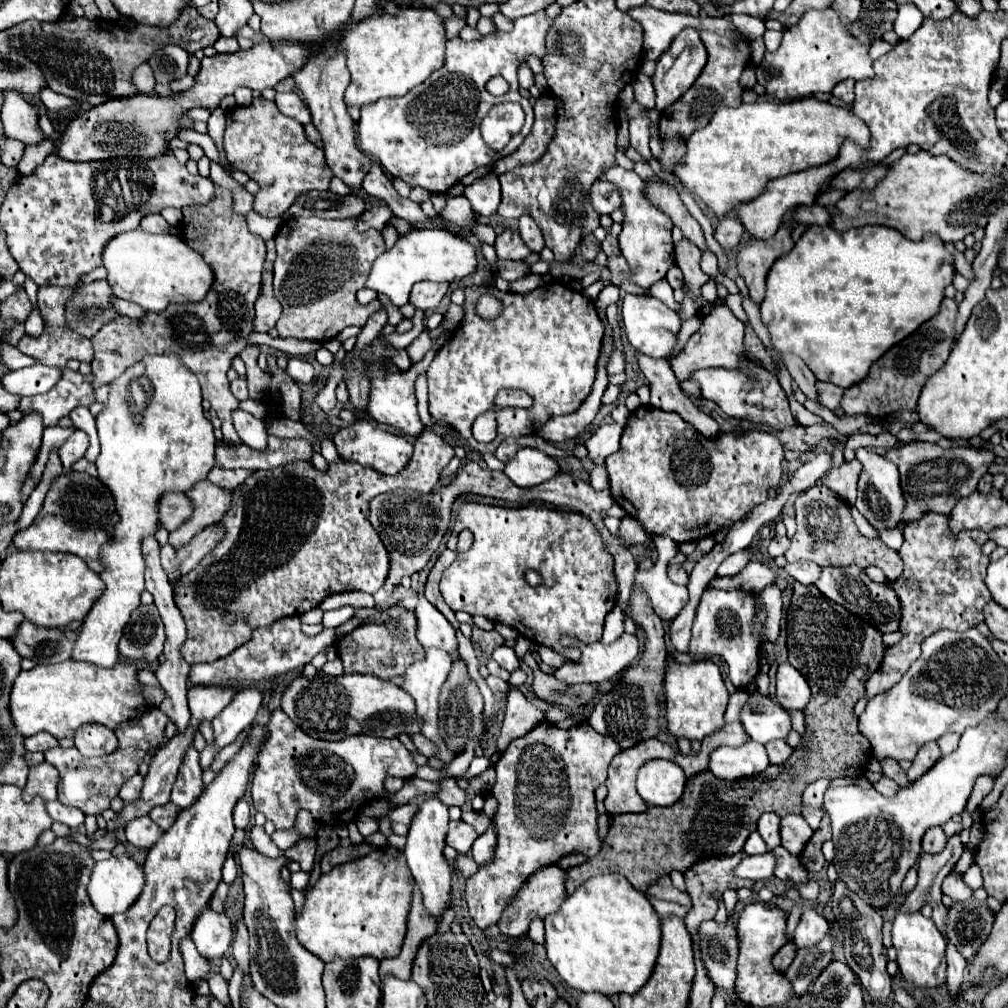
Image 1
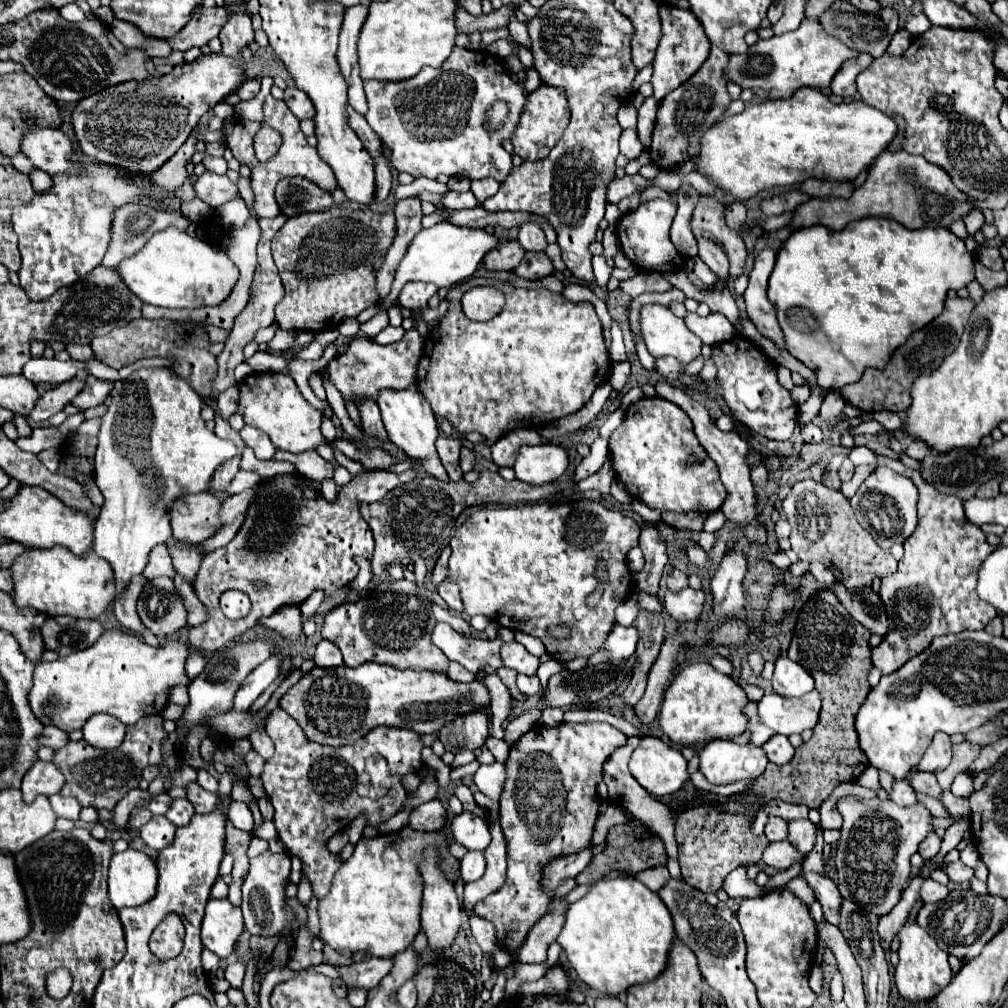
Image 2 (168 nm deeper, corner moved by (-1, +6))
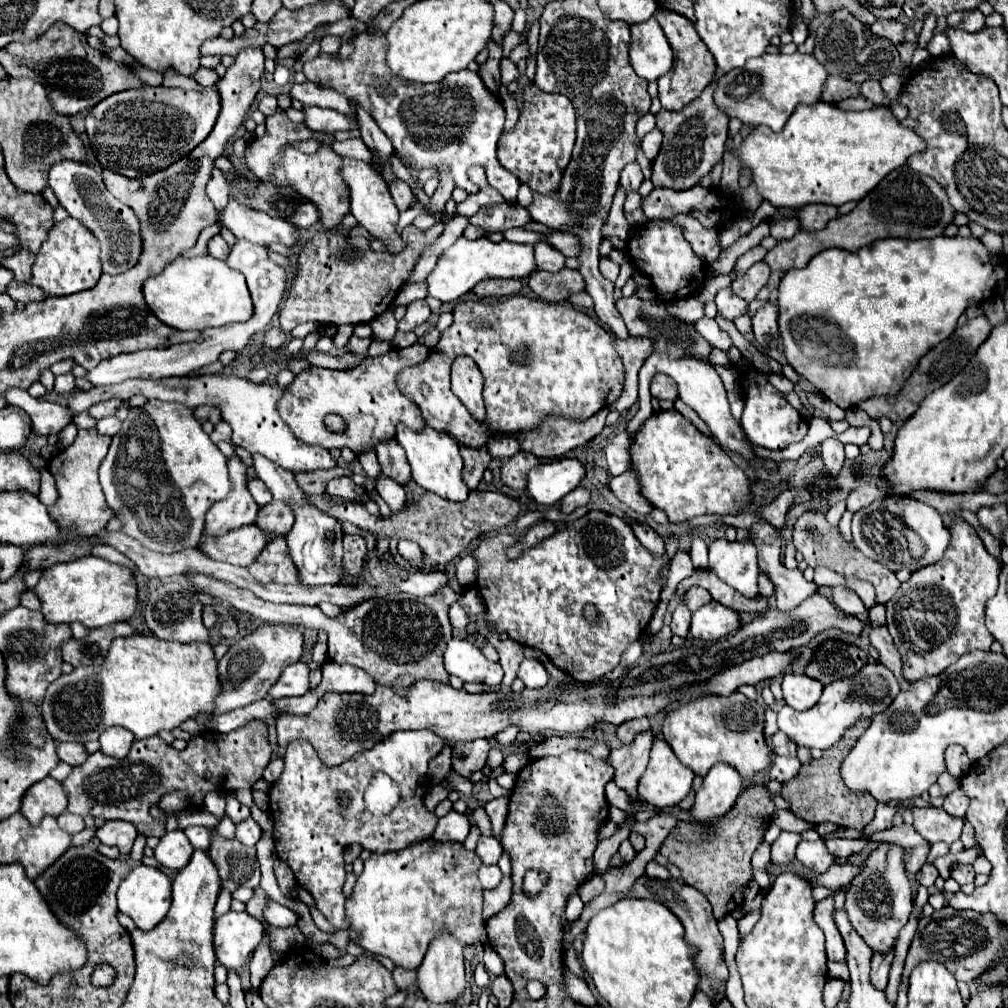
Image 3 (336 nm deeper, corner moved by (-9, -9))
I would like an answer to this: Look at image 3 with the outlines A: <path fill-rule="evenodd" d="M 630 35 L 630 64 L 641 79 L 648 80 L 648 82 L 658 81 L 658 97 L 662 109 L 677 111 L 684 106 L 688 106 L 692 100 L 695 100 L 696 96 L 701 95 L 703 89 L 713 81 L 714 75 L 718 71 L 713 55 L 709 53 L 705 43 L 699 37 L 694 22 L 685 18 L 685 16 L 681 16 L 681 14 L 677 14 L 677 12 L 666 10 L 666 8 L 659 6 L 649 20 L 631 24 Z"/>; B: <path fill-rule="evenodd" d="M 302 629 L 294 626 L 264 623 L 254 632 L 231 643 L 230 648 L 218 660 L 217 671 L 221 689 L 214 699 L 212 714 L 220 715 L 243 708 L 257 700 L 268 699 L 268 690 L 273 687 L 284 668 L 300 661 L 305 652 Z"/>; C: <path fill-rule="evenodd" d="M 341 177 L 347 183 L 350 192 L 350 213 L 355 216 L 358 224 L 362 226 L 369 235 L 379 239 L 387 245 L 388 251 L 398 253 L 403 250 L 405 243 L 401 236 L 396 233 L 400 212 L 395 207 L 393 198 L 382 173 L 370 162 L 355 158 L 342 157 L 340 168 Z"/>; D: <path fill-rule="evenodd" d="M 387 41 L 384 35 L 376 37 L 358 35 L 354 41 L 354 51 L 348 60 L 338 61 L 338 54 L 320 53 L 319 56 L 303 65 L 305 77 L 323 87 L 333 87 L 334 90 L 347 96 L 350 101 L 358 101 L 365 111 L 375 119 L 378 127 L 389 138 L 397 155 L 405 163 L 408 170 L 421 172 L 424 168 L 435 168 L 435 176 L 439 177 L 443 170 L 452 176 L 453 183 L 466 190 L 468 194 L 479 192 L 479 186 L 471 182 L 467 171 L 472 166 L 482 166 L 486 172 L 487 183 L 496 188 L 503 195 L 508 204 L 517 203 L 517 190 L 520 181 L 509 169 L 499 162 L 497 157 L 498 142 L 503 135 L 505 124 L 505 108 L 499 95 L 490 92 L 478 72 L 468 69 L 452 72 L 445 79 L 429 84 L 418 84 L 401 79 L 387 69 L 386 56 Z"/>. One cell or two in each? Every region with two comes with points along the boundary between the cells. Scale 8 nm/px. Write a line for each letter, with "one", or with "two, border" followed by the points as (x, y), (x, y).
A: two, border (653, 17), (660, 25), (673, 56), (671, 66), (658, 81)
B: one
C: one
D: one

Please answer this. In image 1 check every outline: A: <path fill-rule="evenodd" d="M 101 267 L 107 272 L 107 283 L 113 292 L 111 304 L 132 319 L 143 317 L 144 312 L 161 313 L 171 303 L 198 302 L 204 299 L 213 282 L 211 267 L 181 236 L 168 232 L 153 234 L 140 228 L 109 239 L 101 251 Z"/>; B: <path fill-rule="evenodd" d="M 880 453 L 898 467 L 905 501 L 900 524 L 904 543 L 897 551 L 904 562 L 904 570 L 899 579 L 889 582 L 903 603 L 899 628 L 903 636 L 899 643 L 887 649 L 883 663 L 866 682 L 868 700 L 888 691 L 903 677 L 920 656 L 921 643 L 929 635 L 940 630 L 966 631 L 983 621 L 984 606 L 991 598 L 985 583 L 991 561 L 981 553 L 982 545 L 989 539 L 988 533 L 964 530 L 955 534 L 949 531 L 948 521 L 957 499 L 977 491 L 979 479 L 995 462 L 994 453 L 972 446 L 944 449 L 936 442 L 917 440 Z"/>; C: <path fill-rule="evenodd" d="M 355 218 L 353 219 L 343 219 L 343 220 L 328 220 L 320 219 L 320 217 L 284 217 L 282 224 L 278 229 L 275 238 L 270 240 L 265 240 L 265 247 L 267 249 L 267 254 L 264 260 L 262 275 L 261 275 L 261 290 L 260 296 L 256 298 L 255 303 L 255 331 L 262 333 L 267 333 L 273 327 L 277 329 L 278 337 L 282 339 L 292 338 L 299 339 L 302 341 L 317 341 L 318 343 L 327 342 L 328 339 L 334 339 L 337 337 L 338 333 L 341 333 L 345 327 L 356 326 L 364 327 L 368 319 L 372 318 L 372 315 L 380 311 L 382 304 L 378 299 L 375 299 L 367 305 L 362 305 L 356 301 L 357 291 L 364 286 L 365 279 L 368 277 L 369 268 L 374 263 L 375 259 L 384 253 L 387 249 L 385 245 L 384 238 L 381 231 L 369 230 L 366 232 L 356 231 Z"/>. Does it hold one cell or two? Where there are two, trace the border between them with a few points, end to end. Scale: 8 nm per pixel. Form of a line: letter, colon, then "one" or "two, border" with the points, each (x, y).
A: two, border (113, 296), (118, 296), (121, 299), (138, 304), (145, 311)
B: two, border (948, 516), (939, 513), (927, 513), (917, 521), (909, 522), (902, 527)
C: two, border (274, 239), (274, 250), (276, 253), (272, 263), (272, 293), (282, 309), (275, 326)

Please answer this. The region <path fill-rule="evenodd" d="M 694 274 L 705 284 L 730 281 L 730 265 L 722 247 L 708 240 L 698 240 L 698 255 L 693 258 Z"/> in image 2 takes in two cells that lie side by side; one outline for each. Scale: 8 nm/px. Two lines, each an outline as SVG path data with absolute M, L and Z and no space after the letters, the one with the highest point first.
M698 240L698 256L719 279L719 283L725 284L730 281L730 265L722 247L708 240Z
M698 255L693 258L693 261L695 262L693 272L703 283L714 285L719 281L719 279L715 277L713 271L711 271L703 261L701 261L701 258L699 258Z

